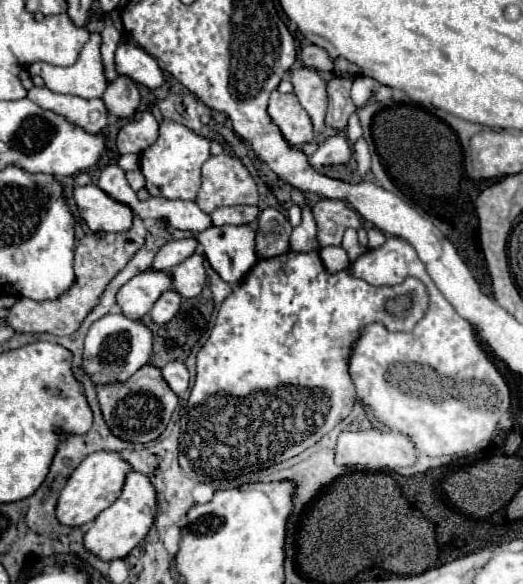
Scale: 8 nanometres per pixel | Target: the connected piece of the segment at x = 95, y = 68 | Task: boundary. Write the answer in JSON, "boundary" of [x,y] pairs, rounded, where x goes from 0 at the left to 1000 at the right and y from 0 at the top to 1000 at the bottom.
{"boundary":[[[174,58],[174,68],[159,79],[159,86],[140,113],[117,116],[117,113],[94,113],[94,110],[71,106],[71,110],[59,110],[52,123],[59,130],[75,127],[86,137],[86,147],[105,161],[140,161],[140,164],[155,164],[155,168],[193,168],[205,151],[205,134],[201,134],[201,113],[197,113],[189,82],[193,82],[193,62]]]}

